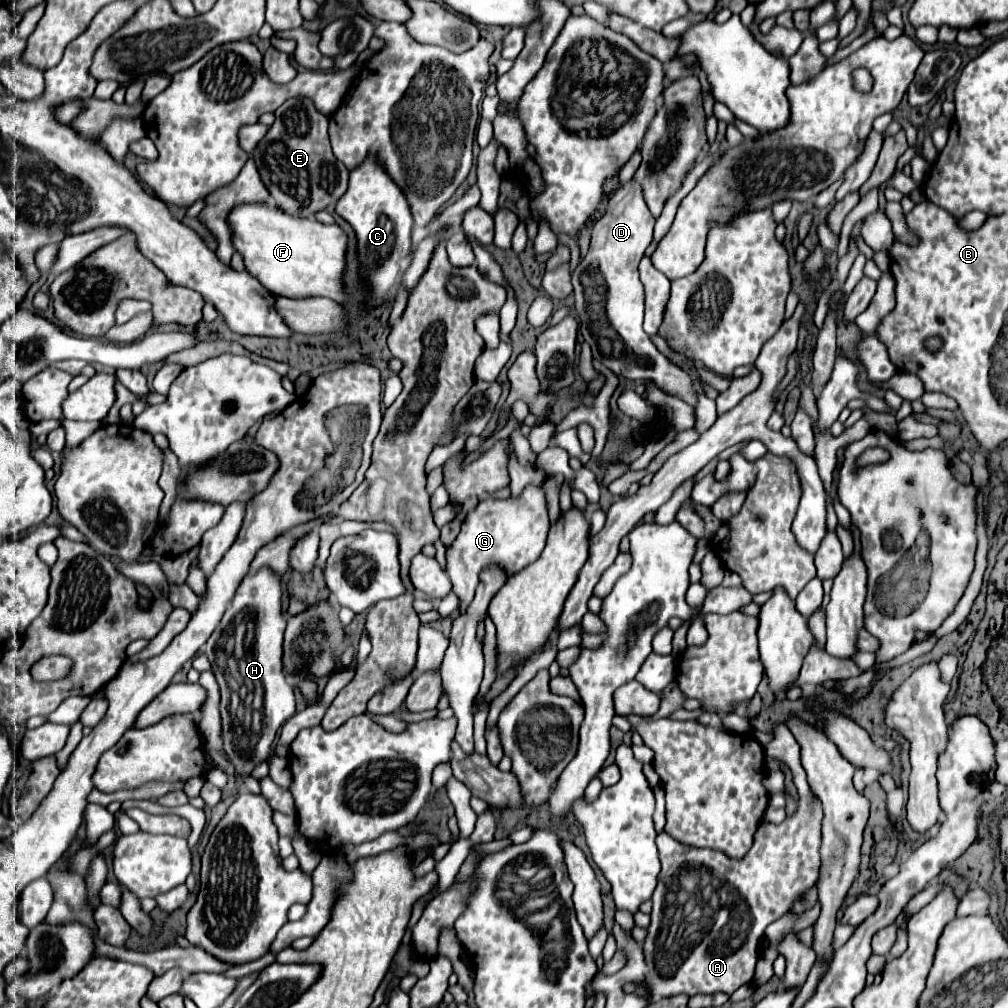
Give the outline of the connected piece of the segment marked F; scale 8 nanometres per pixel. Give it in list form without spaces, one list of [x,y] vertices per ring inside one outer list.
[[[273,202],[243,204],[229,216],[233,246],[243,254],[245,268],[273,294],[283,298],[325,296],[345,304],[343,274],[347,268],[349,238],[337,224],[321,224],[315,218],[299,220],[281,212]]]

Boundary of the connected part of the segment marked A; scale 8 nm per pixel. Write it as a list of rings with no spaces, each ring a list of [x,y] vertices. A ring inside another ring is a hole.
[[[775,724],[773,742],[764,746],[764,752],[767,758],[783,758],[791,768],[799,792],[799,810],[781,824],[763,822],[745,858],[731,860],[715,850],[695,850],[675,842],[665,832],[657,836],[661,874],[653,894],[649,934],[643,944],[647,984],[655,1000],[677,994],[725,992],[731,996],[739,986],[749,984],[761,956],[759,940],[771,924],[775,900],[785,900],[785,906],[789,906],[819,878],[819,826],[823,814],[819,800],[813,800],[809,790],[799,760],[799,744],[785,724]],[[689,900],[697,900],[691,910],[697,912],[697,920],[689,916]]]

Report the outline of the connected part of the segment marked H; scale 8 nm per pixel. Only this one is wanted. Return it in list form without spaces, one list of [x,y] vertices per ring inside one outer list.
[[[271,566],[247,574],[219,628],[215,628],[205,644],[211,670],[221,686],[219,710],[223,724],[223,750],[241,774],[249,774],[255,764],[273,754],[277,730],[295,714],[295,694],[285,680],[281,664],[285,632],[281,600],[281,574],[271,570]]]

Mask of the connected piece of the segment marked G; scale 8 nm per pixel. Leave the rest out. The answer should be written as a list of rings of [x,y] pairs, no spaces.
[[[527,484],[517,498],[499,500],[487,496],[481,500],[463,520],[457,538],[447,546],[447,574],[453,582],[453,592],[461,598],[461,610],[471,602],[479,576],[487,566],[499,566],[507,578],[529,566],[539,558],[547,544],[549,534],[549,514],[547,514],[547,496],[543,486]]]

